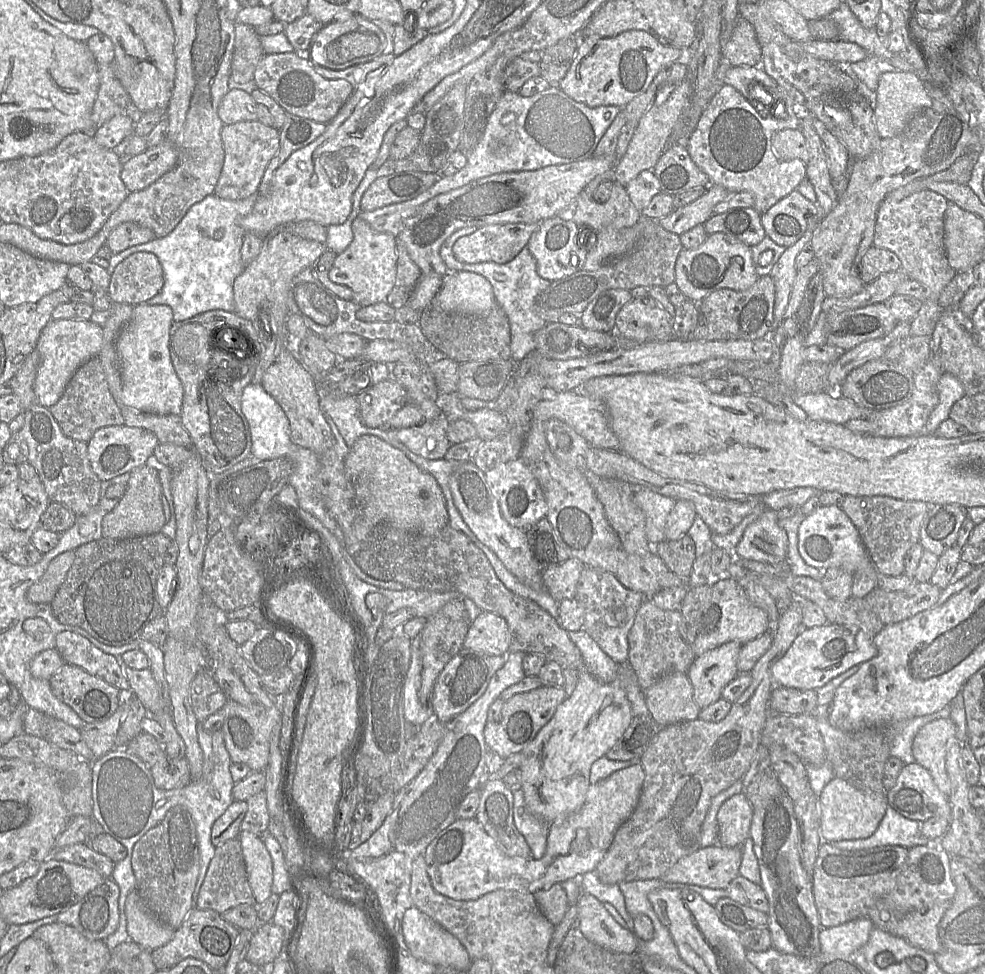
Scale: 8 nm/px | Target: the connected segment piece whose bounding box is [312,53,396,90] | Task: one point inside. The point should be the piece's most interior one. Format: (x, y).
(362, 74)

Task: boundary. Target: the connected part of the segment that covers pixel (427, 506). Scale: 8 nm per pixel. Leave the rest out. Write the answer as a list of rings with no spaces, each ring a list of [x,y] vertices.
[[[378,436],[359,437],[345,457],[344,464],[355,491],[356,509],[371,522],[391,524],[424,536],[435,535],[448,525],[445,499],[435,478]]]

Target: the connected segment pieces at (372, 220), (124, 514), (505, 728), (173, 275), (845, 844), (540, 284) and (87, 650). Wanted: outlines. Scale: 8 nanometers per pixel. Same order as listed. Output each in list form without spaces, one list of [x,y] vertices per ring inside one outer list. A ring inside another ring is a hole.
[[[550,86],[530,97],[521,96],[518,92],[506,91],[490,114],[481,139],[473,149],[464,153],[467,163],[461,170],[453,175],[439,178],[430,188],[411,200],[390,204],[371,211],[361,211],[358,217],[369,223],[374,230],[391,233],[397,237],[404,222],[414,215],[421,205],[439,194],[460,188],[474,180],[493,174],[532,171],[549,165],[566,164],[591,157],[601,137],[620,110],[621,108],[615,105],[589,107],[573,100],[559,87]]]
[[[147,464],[131,470],[126,491],[118,504],[102,519],[102,536],[109,539],[127,539],[161,532],[165,525],[162,504],[162,486],[158,472]]]
[[[541,686],[529,692],[514,695],[504,703],[499,721],[488,721],[484,737],[489,750],[503,759],[521,752],[537,736],[538,732],[551,720],[557,707],[567,698],[564,688]]]
[[[257,191],[241,200],[227,200],[210,194],[193,204],[168,235],[113,254],[108,259],[109,266],[106,270],[112,274],[115,267],[129,255],[136,252],[151,252],[156,255],[162,266],[164,285],[158,294],[143,304],[170,306],[173,320],[176,322],[210,310],[234,312],[233,286],[244,269],[241,247],[245,232],[240,226],[240,221],[251,211],[257,198]],[[217,230],[222,231],[222,237],[214,239]]]
[[[888,806],[877,830],[870,837],[830,843],[842,850],[861,850],[885,845],[899,845],[910,849],[928,843],[921,834],[920,825],[920,822],[908,819]]]
[[[464,227],[453,232],[441,245],[440,256],[445,262],[448,271],[469,271],[485,277],[491,284],[497,305],[505,312],[510,325],[511,359],[517,364],[529,354],[535,352],[534,334],[546,325],[546,322],[537,315],[534,309],[535,299],[544,291],[551,281],[540,277],[537,273],[536,261],[527,246],[509,262],[498,264],[495,262],[464,263],[456,259],[453,245],[462,236],[470,234],[479,227]]]
[[[62,631],[56,635],[55,649],[64,662],[80,666],[90,674],[101,677],[124,695],[131,692],[122,668],[121,656],[103,652],[89,640],[72,631]]]

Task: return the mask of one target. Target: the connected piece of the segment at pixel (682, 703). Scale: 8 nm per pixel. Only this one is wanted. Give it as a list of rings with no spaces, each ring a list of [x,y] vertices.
[[[687,673],[665,675],[645,691],[645,697],[652,718],[662,726],[699,718]]]

